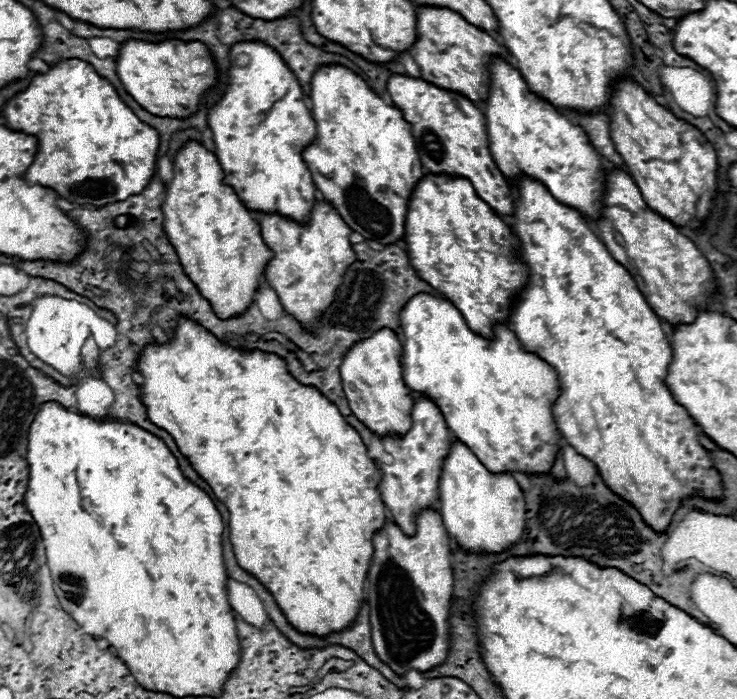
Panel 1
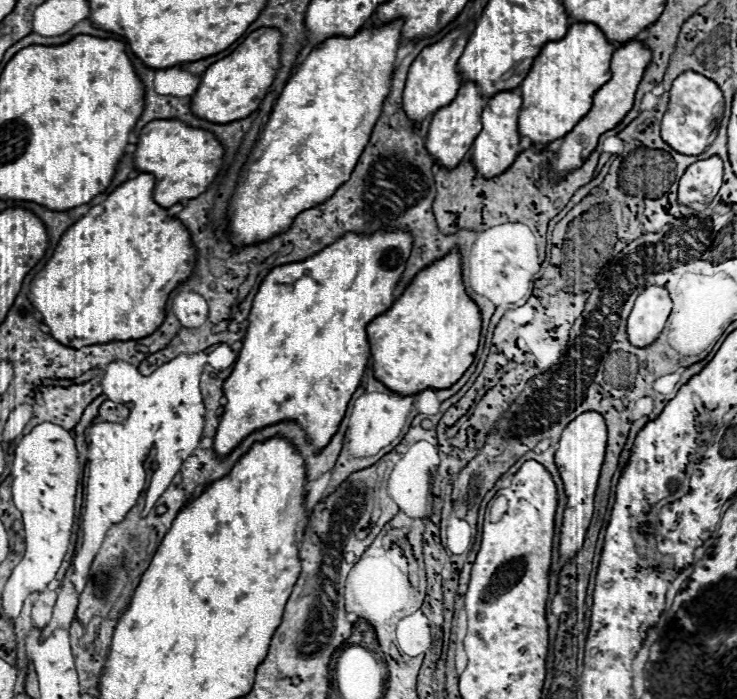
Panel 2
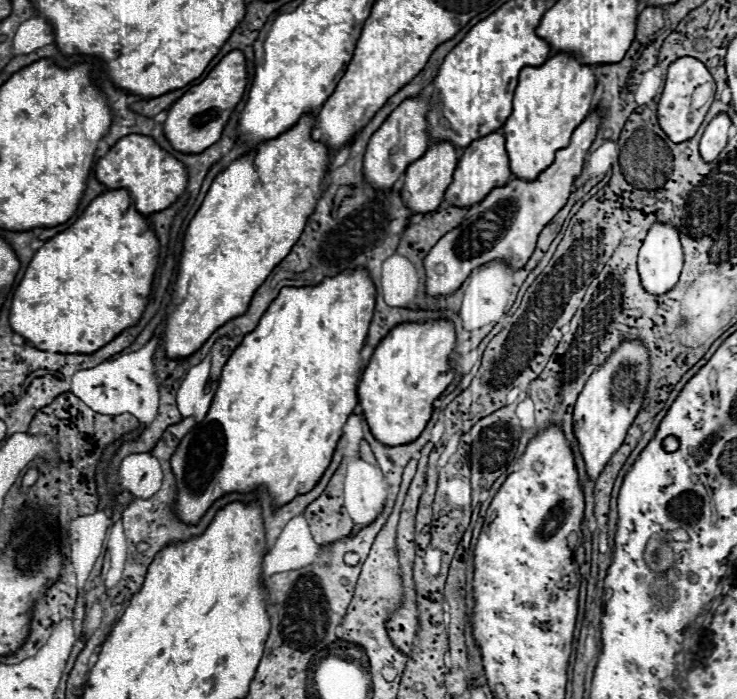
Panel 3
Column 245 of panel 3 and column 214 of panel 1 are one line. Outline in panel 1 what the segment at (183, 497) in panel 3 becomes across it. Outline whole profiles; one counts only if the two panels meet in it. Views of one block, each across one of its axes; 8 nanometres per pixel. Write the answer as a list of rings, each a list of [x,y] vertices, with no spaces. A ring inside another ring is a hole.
[[[180,318],[174,336],[166,344],[148,346],[144,354],[138,358],[138,366],[142,374],[140,392],[142,392],[142,402],[148,408],[148,418],[156,426],[172,434],[178,450],[188,458],[188,462],[200,474],[200,478],[208,482],[216,498],[226,504],[230,512],[230,540],[240,566],[244,566],[244,570],[248,570],[276,598],[276,604],[280,606],[280,610],[284,610],[284,616],[288,618],[288,622],[292,622],[292,626],[298,632],[314,634],[322,638],[352,626],[356,614],[360,612],[360,606],[364,604],[364,582],[374,558],[372,536],[384,528],[388,520],[388,510],[378,490],[382,482],[382,472],[378,464],[368,456],[368,450],[360,434],[356,434],[356,430],[344,420],[338,406],[332,406],[332,402],[328,402],[328,398],[324,398],[318,390],[312,390],[310,386],[300,386],[300,382],[296,382],[288,374],[284,360],[276,358],[276,354],[260,354],[258,350],[256,352],[232,350],[230,346],[218,342],[200,324],[186,318]]]

